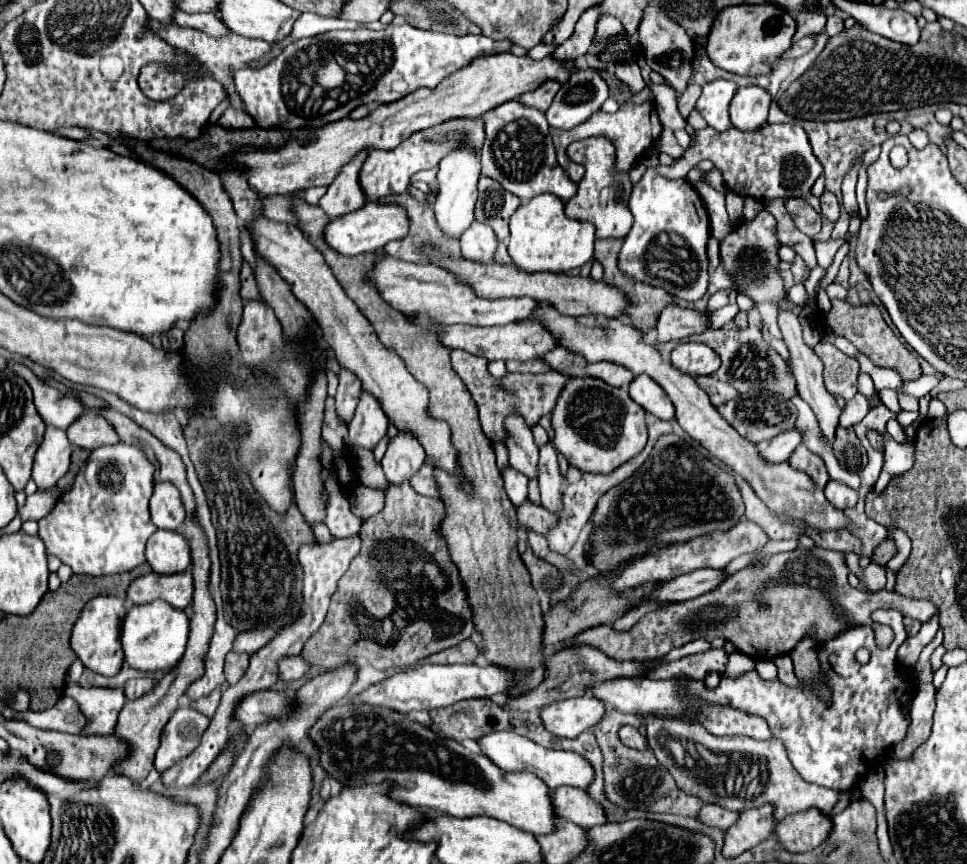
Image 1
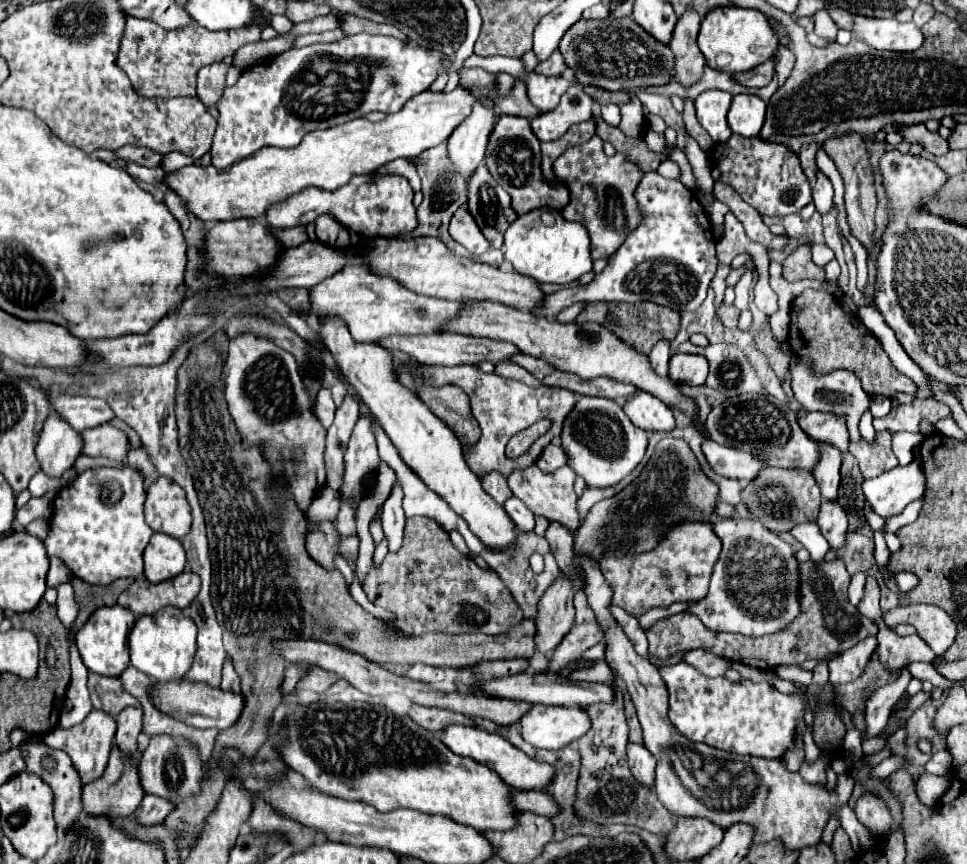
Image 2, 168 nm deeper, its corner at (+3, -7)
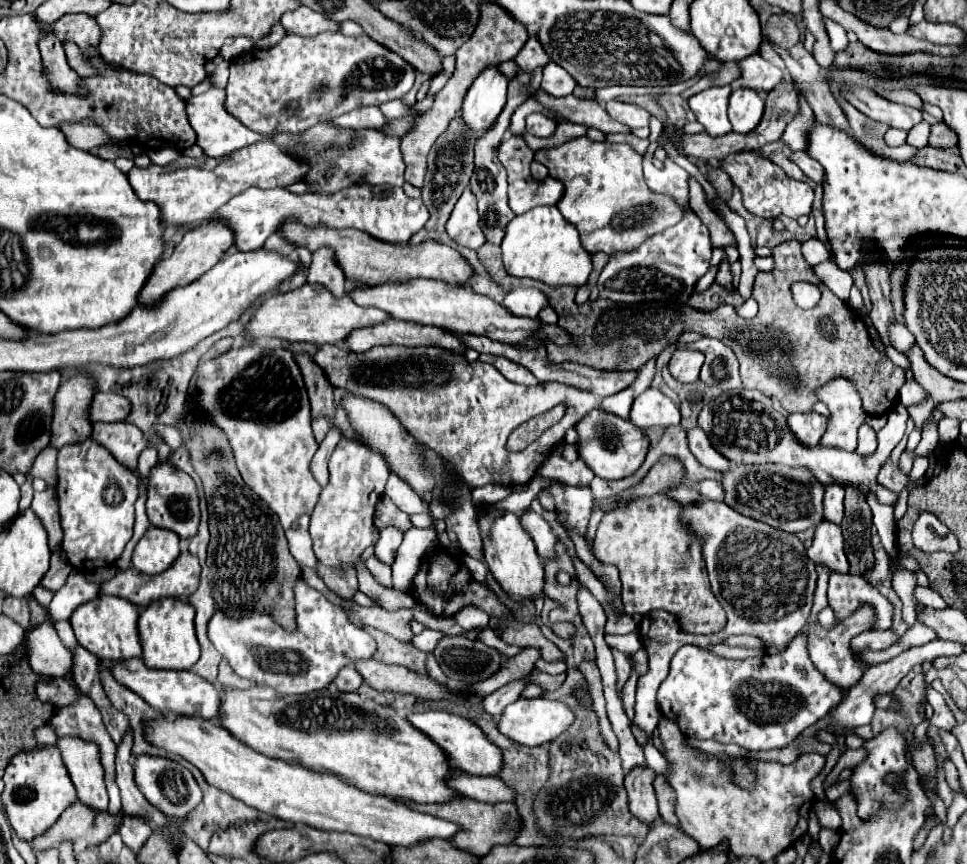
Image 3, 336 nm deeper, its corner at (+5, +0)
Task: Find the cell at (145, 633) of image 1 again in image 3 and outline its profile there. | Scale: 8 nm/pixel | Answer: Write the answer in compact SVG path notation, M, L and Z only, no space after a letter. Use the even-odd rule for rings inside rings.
M157 599L145 611L141 611L139 635L145 665L151 669L191 669L201 655L193 619L195 611L183 599Z

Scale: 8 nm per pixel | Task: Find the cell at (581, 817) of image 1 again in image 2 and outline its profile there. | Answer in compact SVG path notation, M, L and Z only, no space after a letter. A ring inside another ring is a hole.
M515 790L513 804L521 812L535 812L547 818L555 818L555 814L559 814L559 806L555 806L555 798L551 798L551 794L545 794L541 790L529 790L529 792Z

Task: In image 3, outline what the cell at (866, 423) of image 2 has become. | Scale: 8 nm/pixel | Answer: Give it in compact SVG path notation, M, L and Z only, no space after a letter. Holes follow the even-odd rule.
M863 423L859 427L859 445L857 445L855 451L859 455L873 455L875 449L877 449L877 435L867 423Z

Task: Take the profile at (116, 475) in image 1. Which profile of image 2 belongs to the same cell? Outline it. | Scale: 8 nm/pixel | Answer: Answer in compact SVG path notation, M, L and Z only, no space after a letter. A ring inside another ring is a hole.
M131 466L85 470L55 498L49 532L43 540L47 554L59 558L73 576L87 584L111 584L117 578L143 572L143 550L153 534L143 518L145 484Z

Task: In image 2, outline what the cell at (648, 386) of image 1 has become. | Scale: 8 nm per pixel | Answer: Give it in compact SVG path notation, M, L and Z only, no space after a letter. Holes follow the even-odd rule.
M637 392L631 400L623 404L629 420L643 430L659 430L669 432L675 428L675 418L669 406L665 406L659 398L647 392Z

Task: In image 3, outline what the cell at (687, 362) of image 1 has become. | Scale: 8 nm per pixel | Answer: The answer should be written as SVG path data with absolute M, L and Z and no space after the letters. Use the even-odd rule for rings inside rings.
M677 349L669 361L671 375L681 383L693 383L699 379L703 355L693 349Z

